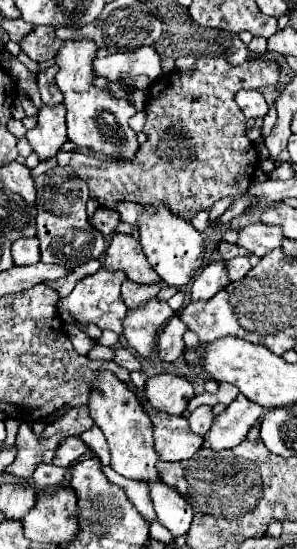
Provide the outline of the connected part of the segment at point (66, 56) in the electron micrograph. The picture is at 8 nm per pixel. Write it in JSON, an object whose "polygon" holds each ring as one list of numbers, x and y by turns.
{"polygon":[[64,41,62,49,56,55,56,63,60,65,56,85,64,93,68,139,76,147,88,147,94,153,112,157,116,161,134,159,140,143,136,133,130,129,128,119,136,115,136,109,126,99,116,99,108,91,106,79,94,77,92,61,96,57,96,51,98,47,92,41]]}

